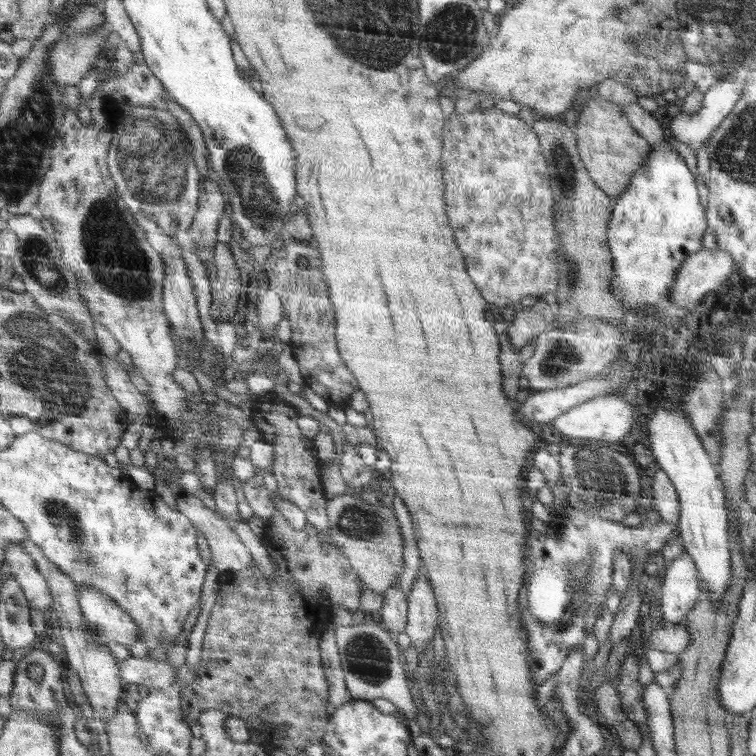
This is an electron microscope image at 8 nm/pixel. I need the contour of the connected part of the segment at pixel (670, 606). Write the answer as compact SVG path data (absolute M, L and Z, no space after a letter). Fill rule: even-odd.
M683 550L678 558L668 564L661 588L661 612L666 624L684 622L702 590L703 583L695 561Z

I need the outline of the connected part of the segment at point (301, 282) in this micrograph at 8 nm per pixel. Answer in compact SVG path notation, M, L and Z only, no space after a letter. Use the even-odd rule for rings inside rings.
M289 239L274 246L273 252L269 255L263 265L263 272L269 281L269 288L280 296L283 314L288 316L291 326L291 349L299 364L299 371L304 379L305 386L309 386L324 398L327 404L346 408L349 398L359 388L359 381L354 373L345 364L342 354L338 349L338 341L335 337L335 311L331 304L330 290L323 277L321 268L321 257L314 241L304 242L297 239ZM305 256L310 261L308 268L296 266L297 260Z

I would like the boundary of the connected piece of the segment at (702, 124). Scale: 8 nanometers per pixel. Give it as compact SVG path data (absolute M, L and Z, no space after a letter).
M734 78L714 83L703 93L702 108L691 116L678 113L671 121L672 138L692 148L694 153L709 140L715 128L731 114L736 98L741 97L742 86L734 90Z

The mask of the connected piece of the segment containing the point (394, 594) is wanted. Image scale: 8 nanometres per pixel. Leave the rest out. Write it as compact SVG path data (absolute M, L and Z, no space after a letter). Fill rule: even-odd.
M390 587L382 595L383 603L379 611L388 631L395 637L404 632L407 625L407 597L400 587Z

